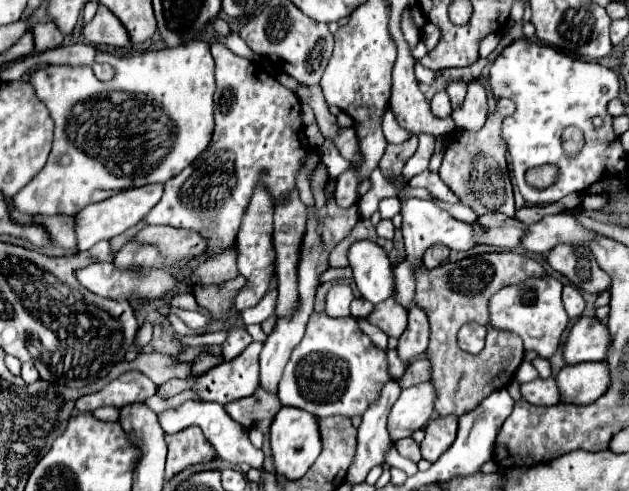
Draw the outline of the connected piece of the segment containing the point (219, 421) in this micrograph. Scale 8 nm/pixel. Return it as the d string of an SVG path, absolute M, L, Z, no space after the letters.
M188 399L188 401L184 401L184 403L178 405L178 407L168 407L168 409L164 409L162 413L158 413L158 421L160 421L160 425L162 425L162 429L164 429L166 433L178 433L178 431L182 431L182 429L186 429L186 427L198 425L198 427L204 431L206 439L214 445L214 449L216 449L216 453L218 453L220 459L224 459L224 461L228 461L228 463L234 463L234 465L238 465L238 463L248 463L250 467L258 467L258 469L262 467L264 453L262 453L260 449L256 449L256 447L250 443L248 431L246 431L244 427L238 427L238 423L234 423L234 421L226 415L224 407L218 405L218 403Z

